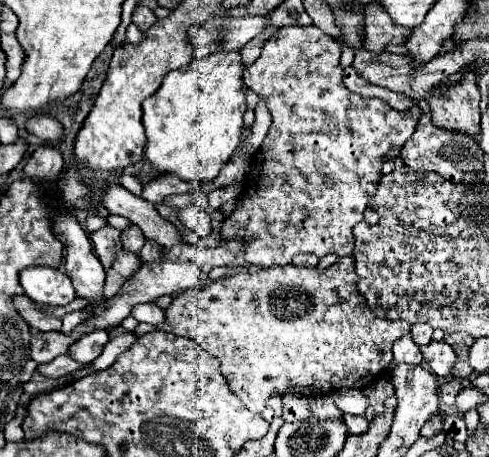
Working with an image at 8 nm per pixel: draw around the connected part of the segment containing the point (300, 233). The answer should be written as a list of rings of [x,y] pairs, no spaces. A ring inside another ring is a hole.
[[[289,26],[289,28],[281,28],[277,34],[273,34],[263,50],[261,50],[261,56],[243,72],[243,82],[249,90],[253,90],[267,106],[273,122],[271,122],[271,128],[269,128],[269,134],[265,136],[263,140],[263,146],[259,148],[257,156],[255,156],[255,162],[253,162],[253,168],[251,168],[251,174],[245,182],[245,190],[239,194],[239,200],[237,200],[237,206],[235,210],[231,212],[231,216],[225,218],[223,222],[223,228],[221,228],[221,236],[225,240],[231,240],[231,238],[247,238],[245,242],[245,260],[249,264],[255,264],[255,266],[261,266],[261,268],[271,268],[271,266],[285,266],[291,262],[291,258],[295,254],[315,254],[319,258],[327,256],[327,254],[335,254],[335,256],[351,256],[353,254],[353,226],[357,222],[363,220],[363,212],[371,200],[371,196],[375,194],[375,188],[377,188],[377,182],[379,182],[379,170],[381,170],[381,164],[383,164],[383,156],[393,150],[393,148],[401,148],[409,138],[411,134],[415,132],[415,126],[419,122],[419,116],[421,116],[421,108],[419,106],[409,106],[405,112],[397,112],[393,110],[385,100],[379,100],[379,98],[363,98],[351,90],[347,90],[347,86],[343,84],[343,68],[339,64],[339,58],[341,58],[341,50],[339,50],[339,44],[329,38],[323,30],[319,30],[317,26]]]

